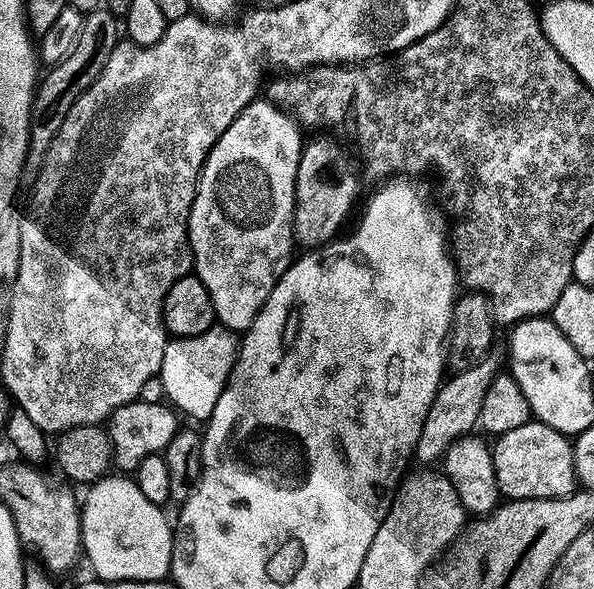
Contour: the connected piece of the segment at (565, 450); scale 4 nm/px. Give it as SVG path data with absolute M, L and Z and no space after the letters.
M533 418L524 426L516 426L516 430L508 430L503 436L493 441L494 469L499 493L511 500L520 499L560 499L573 492L576 488L574 474L574 445L566 433L558 432L552 426L541 424Z

